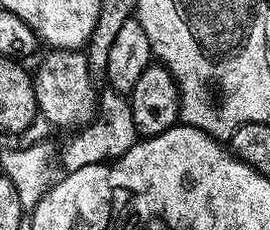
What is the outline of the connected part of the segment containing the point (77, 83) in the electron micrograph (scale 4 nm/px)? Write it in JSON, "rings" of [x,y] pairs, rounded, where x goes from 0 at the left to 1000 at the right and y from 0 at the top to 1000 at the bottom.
{"rings":[[[181,213],[174,230],[148,291],[126,304],[126,400],[144,509],[167,513],[193,548],[289,557],[344,509],[363,439],[359,378],[341,378],[348,330],[326,291],[326,239],[307,213]]]}

